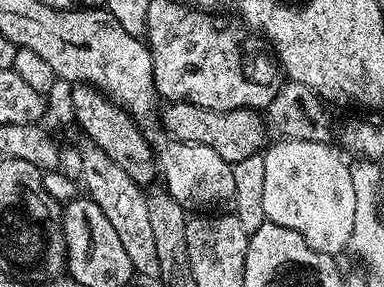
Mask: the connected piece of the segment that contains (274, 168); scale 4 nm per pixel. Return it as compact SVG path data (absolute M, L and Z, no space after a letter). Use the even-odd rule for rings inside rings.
M301 138L276 141L280 142L273 141L263 151L266 177L262 184L262 208L265 219L298 232L302 240L318 252L343 255L354 227L351 165L344 163L345 155L328 142Z

